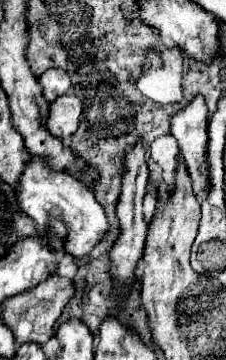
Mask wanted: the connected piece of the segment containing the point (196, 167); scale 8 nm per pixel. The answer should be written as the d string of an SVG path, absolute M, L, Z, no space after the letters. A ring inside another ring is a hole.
M196 96L184 110L172 116L170 134L178 140L180 158L192 178L194 192L210 190L208 170L208 108L204 98Z

